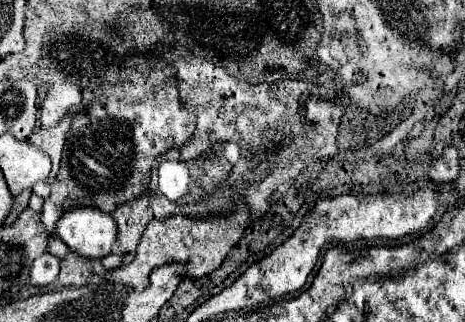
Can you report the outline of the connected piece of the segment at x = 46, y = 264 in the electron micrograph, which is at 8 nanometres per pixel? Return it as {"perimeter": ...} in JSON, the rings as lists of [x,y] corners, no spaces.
{"perimeter":[[[43,253],[39,261],[31,267],[31,285],[33,287],[47,287],[51,285],[59,275],[59,259],[51,253]]]}

